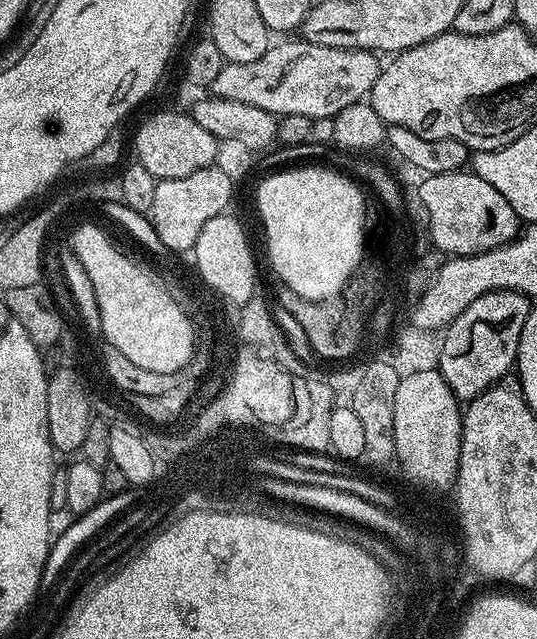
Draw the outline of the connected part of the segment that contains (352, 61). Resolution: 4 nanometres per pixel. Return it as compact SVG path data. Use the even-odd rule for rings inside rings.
M303 38L281 40L284 41L281 44L273 43L260 58L254 61L225 63L218 78L214 78L210 86L211 95L258 107L259 110L268 111L277 118L290 114L302 114L314 122L320 122L337 116L351 103L363 101L371 93L374 82L378 82L382 60L374 51L356 48L334 49L330 46L316 45Z

